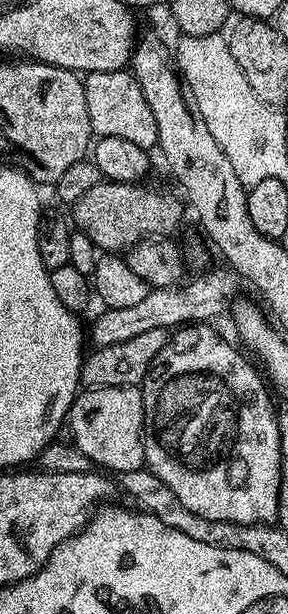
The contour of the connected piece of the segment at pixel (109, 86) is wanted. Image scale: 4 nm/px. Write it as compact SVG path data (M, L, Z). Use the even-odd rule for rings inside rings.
M130 69L93 72L83 78L83 87L85 88L85 108L89 108L92 135L100 138L117 136L139 145L148 152L158 147L157 120L153 118L153 108L149 108L149 104L145 102L145 92L141 92Z

